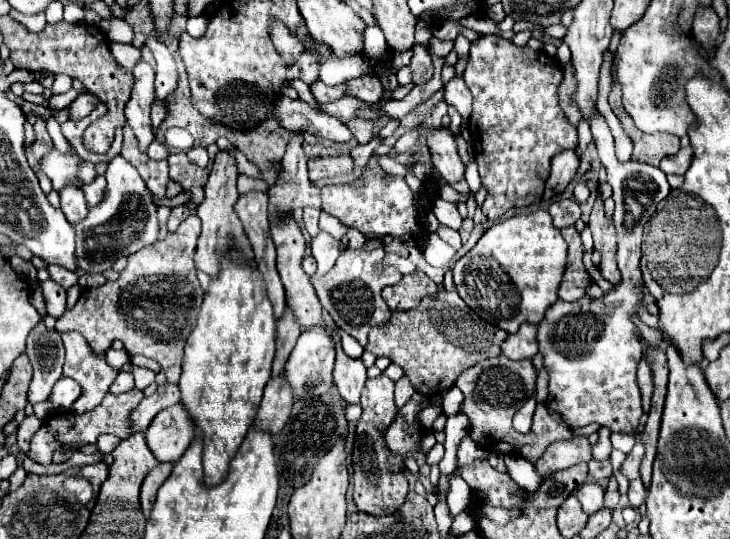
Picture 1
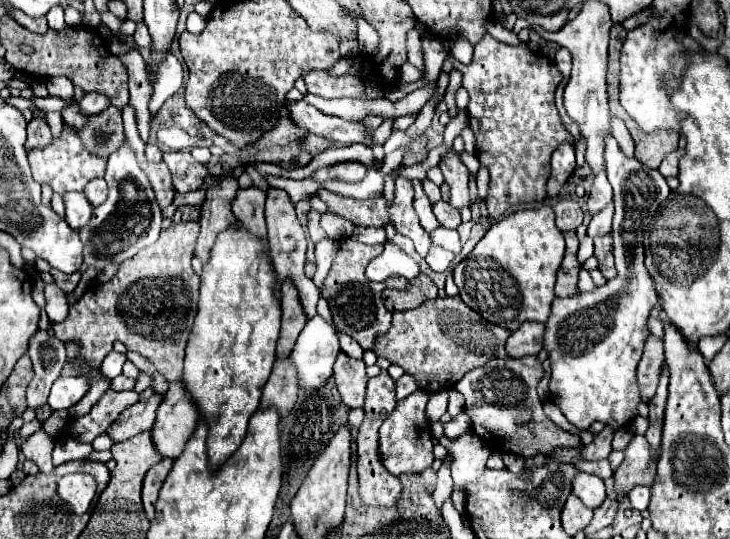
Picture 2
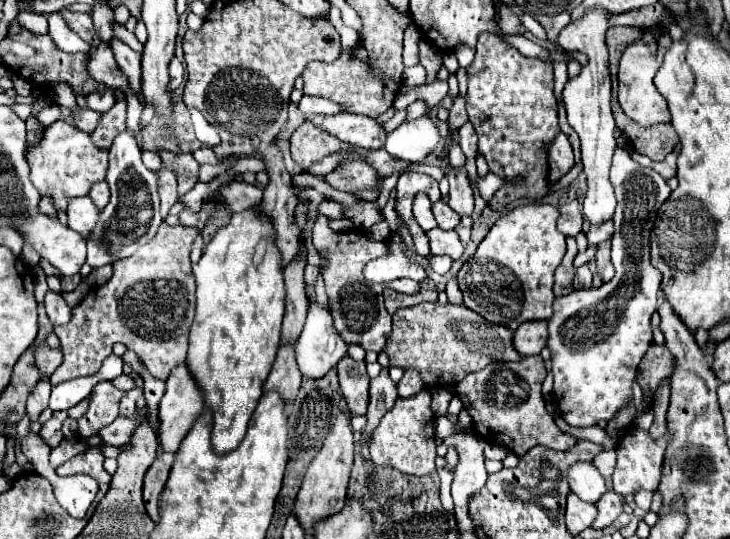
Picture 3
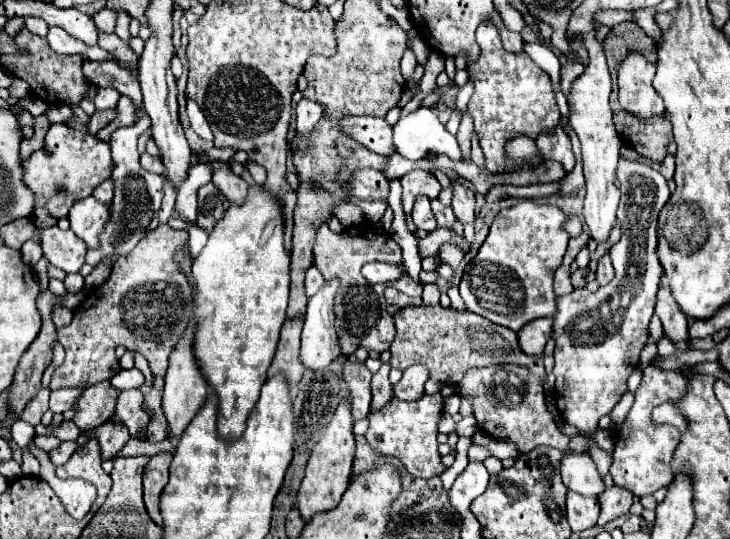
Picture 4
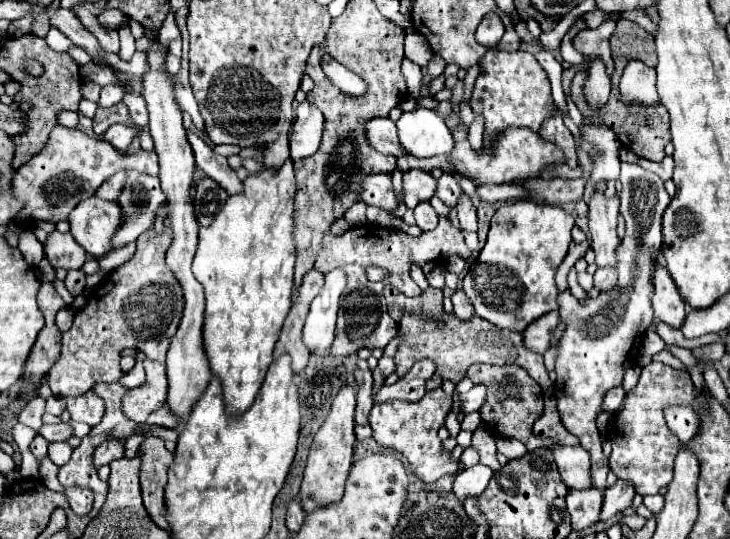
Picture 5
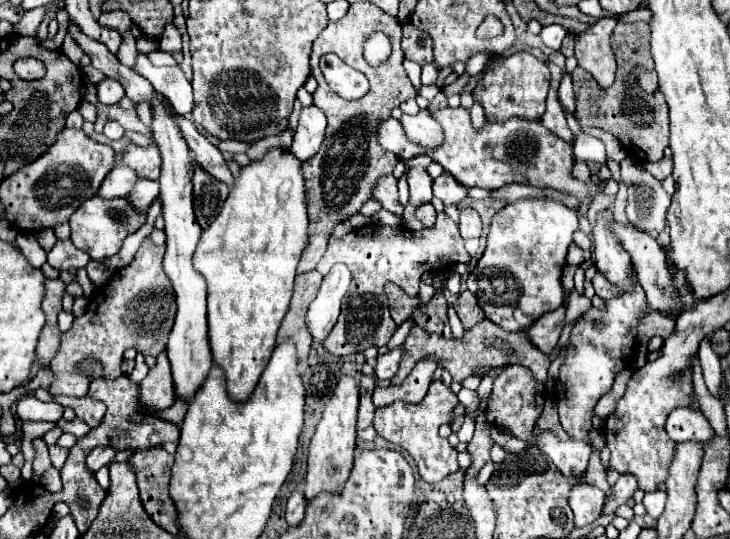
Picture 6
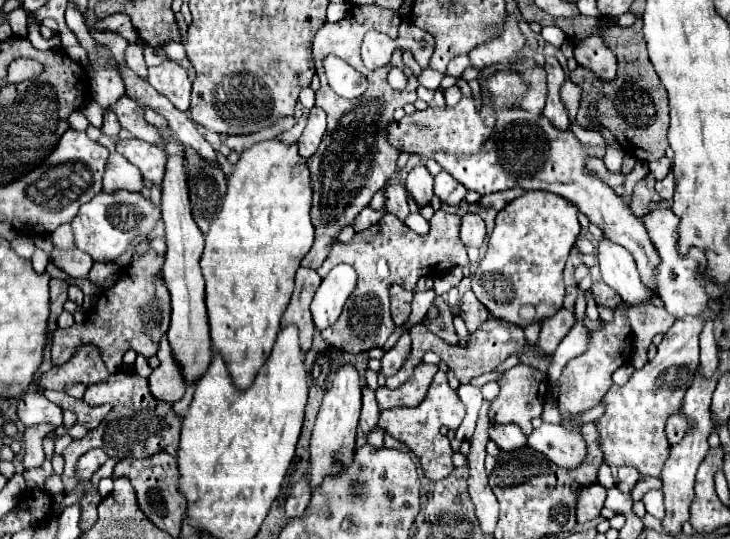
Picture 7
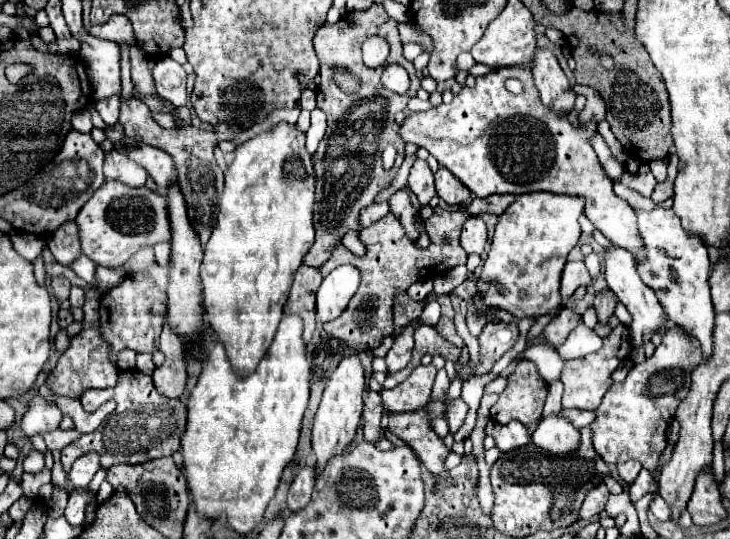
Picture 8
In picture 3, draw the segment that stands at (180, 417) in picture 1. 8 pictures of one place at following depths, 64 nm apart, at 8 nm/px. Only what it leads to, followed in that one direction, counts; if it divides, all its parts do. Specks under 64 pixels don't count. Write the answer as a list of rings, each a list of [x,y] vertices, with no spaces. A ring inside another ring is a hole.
[[[180,364],[178,368],[172,370],[168,382],[166,382],[166,394],[160,400],[158,406],[158,442],[162,446],[164,452],[176,452],[180,448],[180,442],[184,440],[186,432],[192,428],[194,420],[200,416],[200,412],[204,410],[204,398],[202,392],[198,390],[194,378],[190,376],[186,364]]]

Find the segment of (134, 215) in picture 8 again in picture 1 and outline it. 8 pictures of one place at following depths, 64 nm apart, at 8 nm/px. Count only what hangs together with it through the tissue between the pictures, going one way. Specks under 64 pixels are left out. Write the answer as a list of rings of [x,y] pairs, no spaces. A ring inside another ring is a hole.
[[[64,188],[64,192],[58,192],[58,194],[60,194],[60,210],[68,218],[68,222],[70,224],[80,222],[88,212],[82,190],[80,188]]]

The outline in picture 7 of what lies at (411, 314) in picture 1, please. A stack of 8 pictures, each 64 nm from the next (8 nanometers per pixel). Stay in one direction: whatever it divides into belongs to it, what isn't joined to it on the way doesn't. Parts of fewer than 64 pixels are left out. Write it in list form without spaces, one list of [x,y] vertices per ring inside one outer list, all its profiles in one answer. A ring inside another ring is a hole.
[[[490,316],[474,334],[470,334],[468,344],[466,344],[464,348],[458,346],[458,344],[452,346],[452,344],[444,342],[444,340],[438,338],[436,334],[428,332],[422,324],[416,324],[416,326],[410,330],[410,338],[412,338],[412,352],[410,352],[410,358],[414,358],[414,366],[404,364],[402,370],[400,370],[396,376],[386,378],[386,386],[390,386],[390,388],[400,386],[400,384],[408,378],[408,374],[422,362],[422,356],[424,356],[428,350],[436,352],[436,354],[442,358],[442,362],[446,362],[446,366],[454,372],[454,376],[458,378],[460,384],[468,384],[474,376],[492,372],[492,370],[494,370],[500,362],[504,362],[508,356],[512,356],[512,354],[522,354],[522,352],[524,352],[524,346],[526,346],[526,336],[524,336],[524,330],[522,330],[520,326],[506,324],[506,322],[496,320],[496,318],[492,318],[492,316]]]

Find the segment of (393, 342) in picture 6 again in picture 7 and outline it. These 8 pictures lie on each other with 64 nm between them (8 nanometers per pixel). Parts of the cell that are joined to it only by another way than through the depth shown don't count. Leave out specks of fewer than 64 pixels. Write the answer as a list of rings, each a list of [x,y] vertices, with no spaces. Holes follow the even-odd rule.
[[[432,289],[418,294],[414,294],[413,302],[411,305],[412,311],[409,320],[407,321],[406,332],[422,321],[425,314],[431,307],[435,296],[436,295]]]

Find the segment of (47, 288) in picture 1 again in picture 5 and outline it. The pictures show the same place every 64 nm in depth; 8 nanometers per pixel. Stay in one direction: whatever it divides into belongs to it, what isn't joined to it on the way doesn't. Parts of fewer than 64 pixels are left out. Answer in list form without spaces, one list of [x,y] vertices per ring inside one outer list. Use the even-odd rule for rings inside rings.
[[[64,308],[56,314],[56,326],[60,328],[60,332],[66,332],[72,326],[72,318],[74,318],[74,312],[70,308]]]

